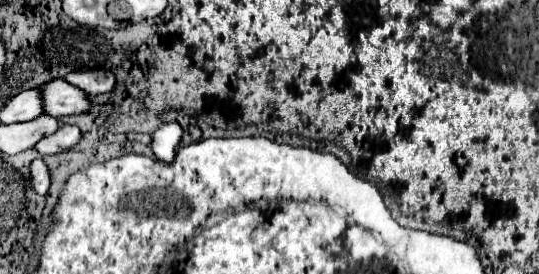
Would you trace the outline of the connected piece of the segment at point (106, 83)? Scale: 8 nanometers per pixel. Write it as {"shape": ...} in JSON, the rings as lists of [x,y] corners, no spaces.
{"shape":[[[87,69],[87,71],[73,71],[69,77],[65,77],[71,85],[77,85],[85,93],[99,95],[99,93],[109,93],[115,89],[115,73],[109,69]]]}

